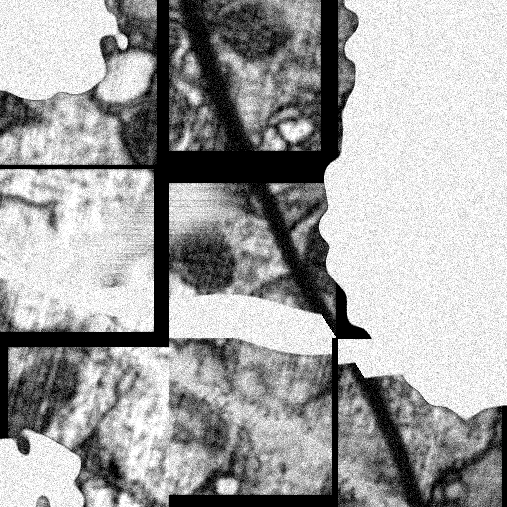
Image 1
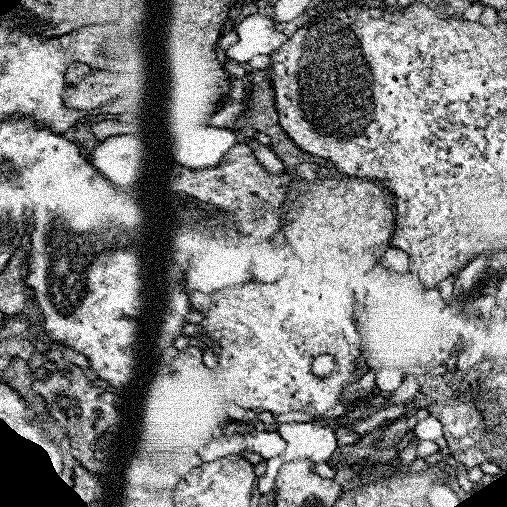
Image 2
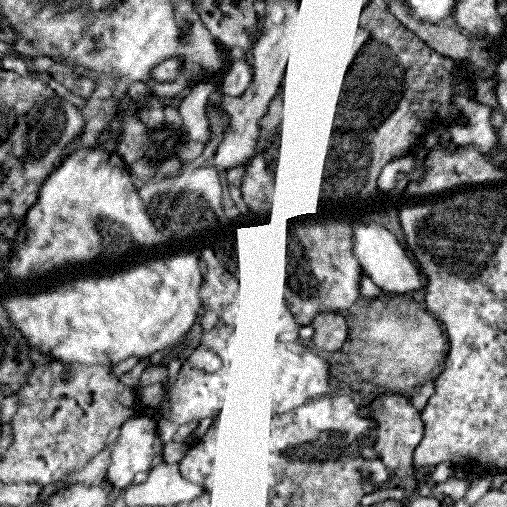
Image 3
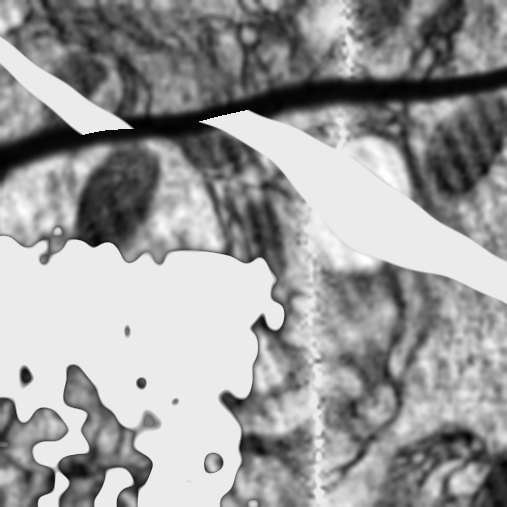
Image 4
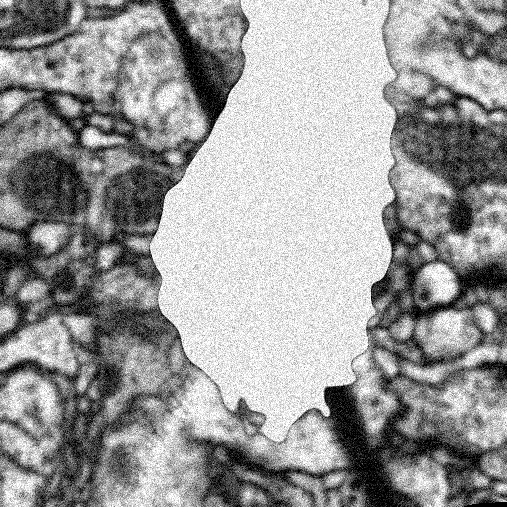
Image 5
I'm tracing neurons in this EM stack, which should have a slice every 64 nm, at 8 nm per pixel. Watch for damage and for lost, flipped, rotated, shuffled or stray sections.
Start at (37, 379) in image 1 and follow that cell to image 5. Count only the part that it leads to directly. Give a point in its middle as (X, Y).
(475, 410)

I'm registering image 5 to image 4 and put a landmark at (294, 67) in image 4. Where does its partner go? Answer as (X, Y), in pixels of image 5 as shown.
(94, 256)

